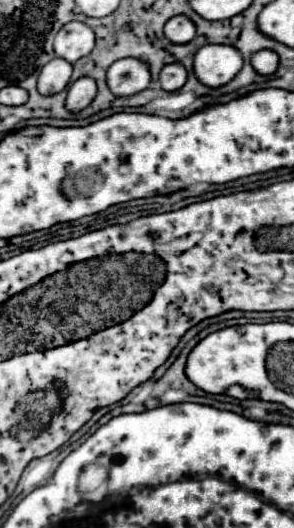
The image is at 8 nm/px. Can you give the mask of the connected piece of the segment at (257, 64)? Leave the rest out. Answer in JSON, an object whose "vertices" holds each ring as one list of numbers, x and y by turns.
{"vertices":[[258,51,256,55,252,55,252,67,258,75,272,75,278,67,278,59,276,59,276,53,274,51]]}

